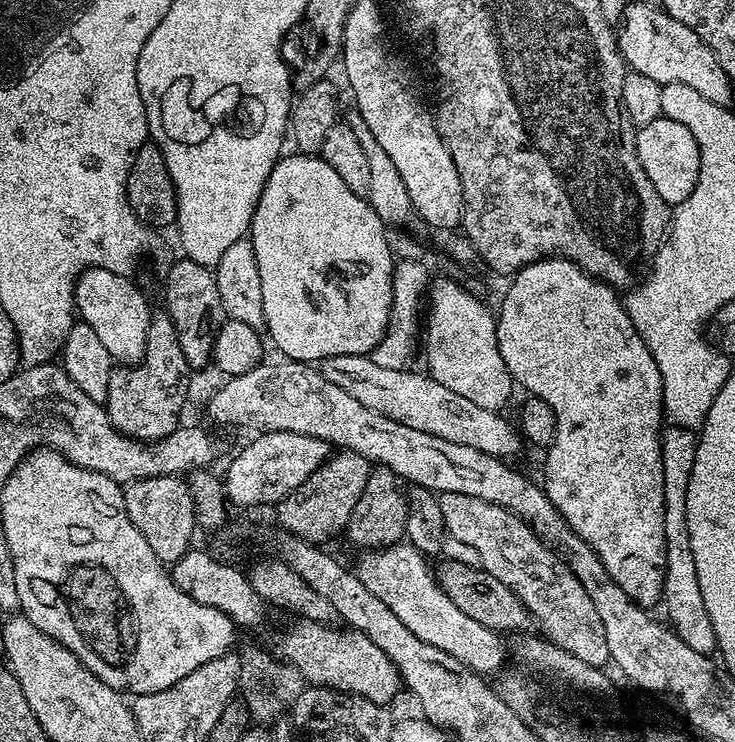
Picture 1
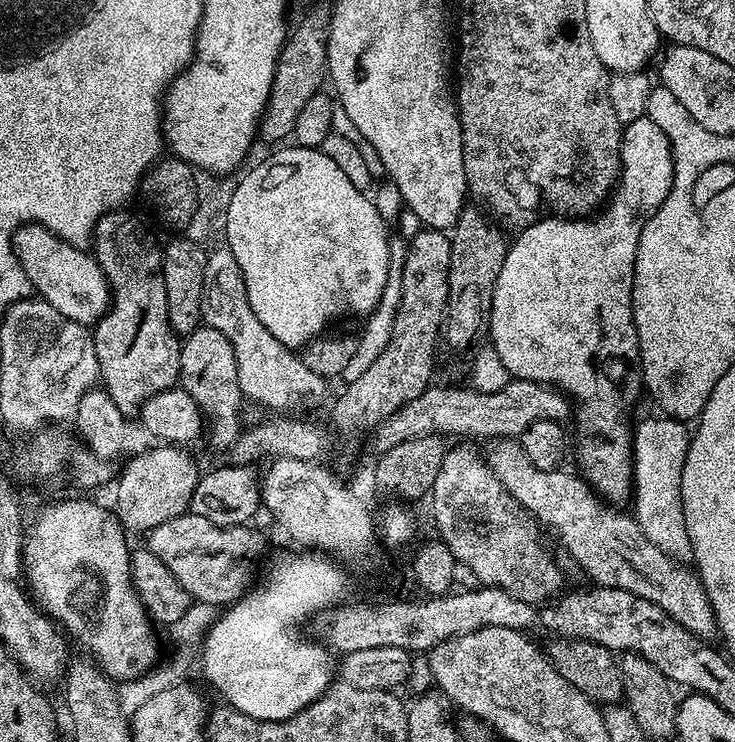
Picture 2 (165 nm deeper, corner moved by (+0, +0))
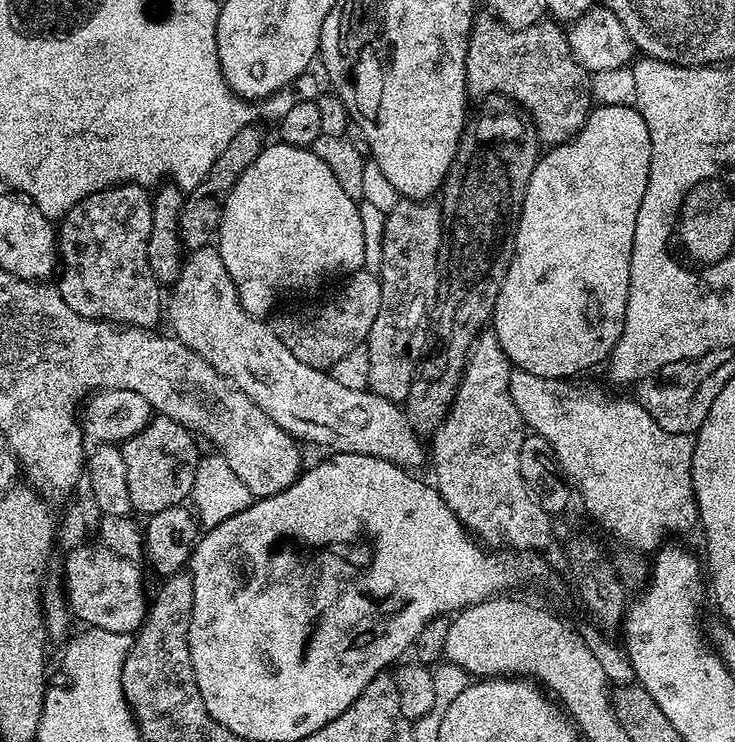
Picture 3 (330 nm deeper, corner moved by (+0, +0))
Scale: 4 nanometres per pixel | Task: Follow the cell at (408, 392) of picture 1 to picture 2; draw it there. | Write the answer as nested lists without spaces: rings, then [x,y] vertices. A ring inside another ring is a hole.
[[[500,438],[495,441],[492,453],[486,459],[502,486],[512,495],[513,501],[527,513],[533,512],[552,528],[560,544],[580,563],[580,568],[602,588],[616,588],[619,584],[644,594],[644,600],[654,598],[662,602],[660,608],[676,623],[701,638],[716,636],[716,615],[707,606],[706,594],[699,575],[691,567],[679,564],[674,558],[662,554],[638,526],[635,515],[615,512],[593,489],[587,480],[575,471],[538,470],[526,458],[519,439]]]

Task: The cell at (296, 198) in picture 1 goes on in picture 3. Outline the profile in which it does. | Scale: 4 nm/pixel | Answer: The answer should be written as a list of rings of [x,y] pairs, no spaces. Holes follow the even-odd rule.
[[[283,142],[275,143],[272,145],[269,143],[262,148],[249,168],[237,178],[236,183],[229,189],[227,196],[222,200],[222,207],[219,209],[218,235],[220,234],[220,241],[218,241],[218,247],[222,254],[222,262],[226,262],[226,270],[236,287],[244,316],[248,318],[267,317],[267,312],[276,304],[276,292],[300,292],[303,288],[316,288],[323,280],[328,280],[331,276],[347,278],[365,267],[364,220],[360,217],[359,208],[361,205],[352,200],[350,194],[346,194],[346,190],[342,190],[342,186],[338,186],[338,178],[334,178],[334,174],[330,174],[330,166],[326,166],[326,162],[322,162],[322,158],[318,158],[318,154],[314,154],[311,148],[299,148]]]

